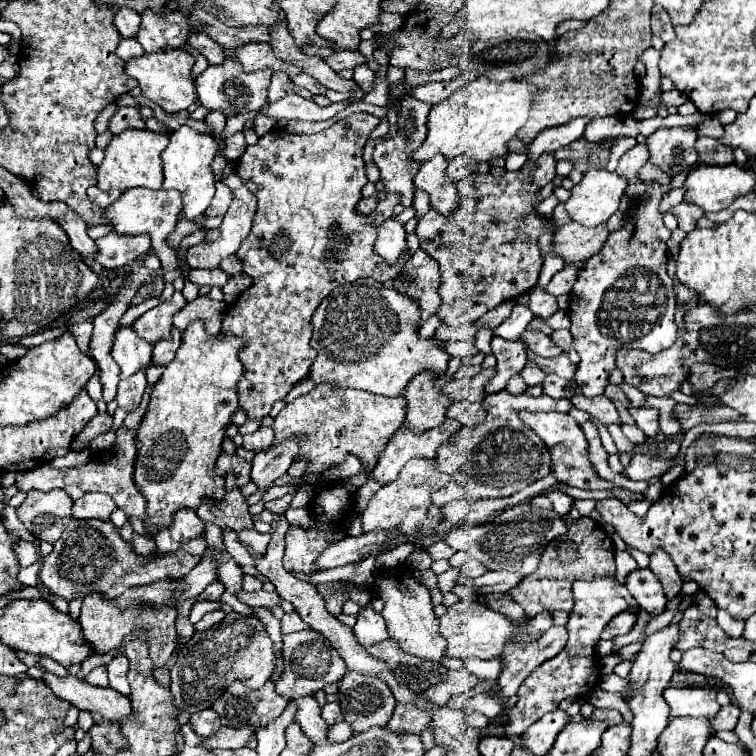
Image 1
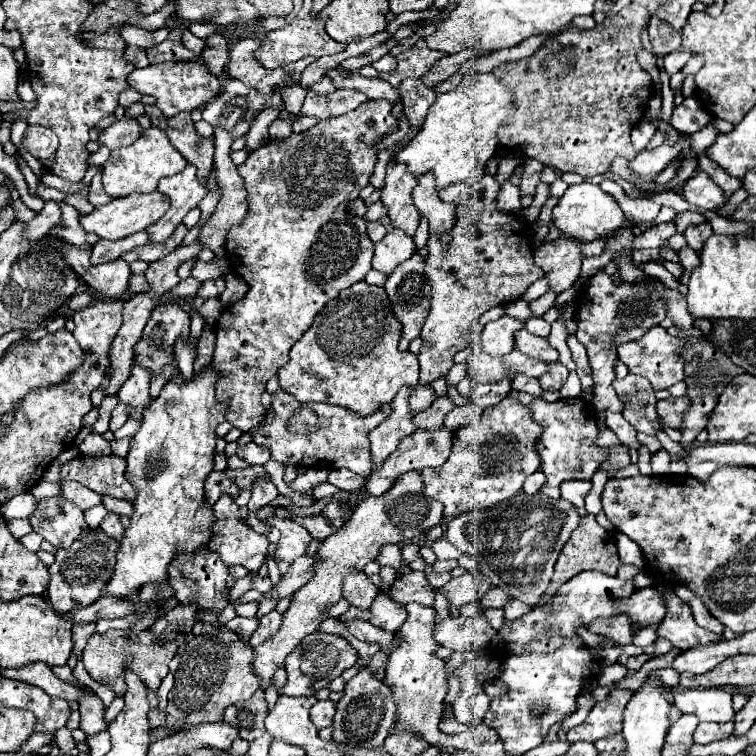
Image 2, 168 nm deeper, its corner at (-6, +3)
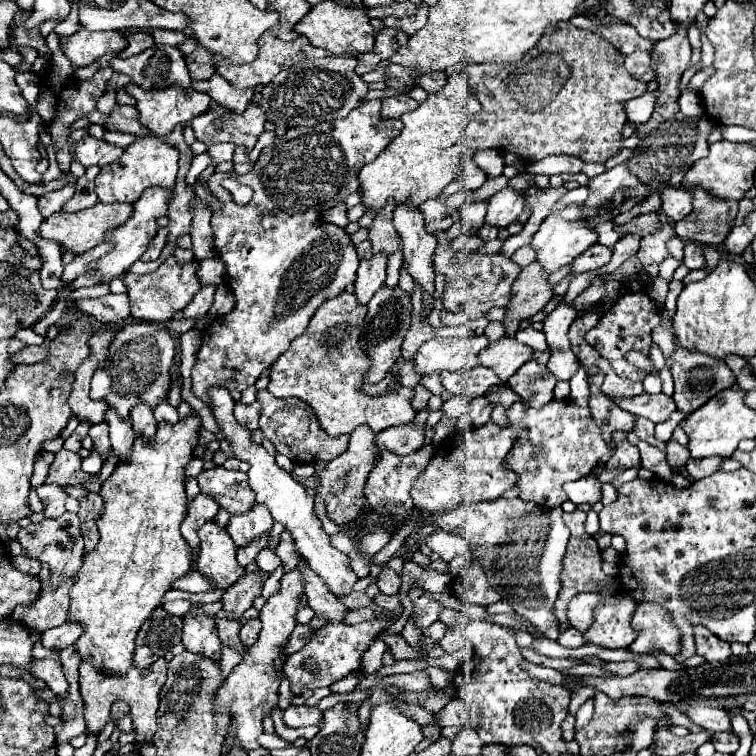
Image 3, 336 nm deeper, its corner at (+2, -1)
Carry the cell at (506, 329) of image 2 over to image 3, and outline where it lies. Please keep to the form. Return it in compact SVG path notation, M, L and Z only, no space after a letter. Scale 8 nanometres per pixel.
M486 336L472 338L432 338L424 342L414 358L414 368L420 376L430 376L442 370L462 370L478 366L478 352L488 346Z

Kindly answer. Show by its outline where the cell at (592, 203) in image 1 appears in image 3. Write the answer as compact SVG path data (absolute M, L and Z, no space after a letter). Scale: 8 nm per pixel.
M576 204L560 210L560 212L552 212L540 226L540 230L532 236L530 246L536 250L536 262L550 274L566 264L570 264L576 256L580 256L586 248L590 248L592 244L596 244L596 232L592 228L586 226L586 222L580 220L580 208Z

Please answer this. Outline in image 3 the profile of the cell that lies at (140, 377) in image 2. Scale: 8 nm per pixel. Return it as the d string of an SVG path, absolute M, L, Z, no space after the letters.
M108 408L104 420L106 420L108 428L110 428L110 442L112 442L112 450L114 450L116 458L118 458L118 462L130 460L130 452L132 452L132 444L134 444L132 420L130 418L120 420L112 408Z

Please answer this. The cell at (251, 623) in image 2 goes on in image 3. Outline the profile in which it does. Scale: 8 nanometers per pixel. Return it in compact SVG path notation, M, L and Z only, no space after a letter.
M222 648L222 662L220 662L220 666L222 666L222 676L224 676L224 680L228 678L228 674L230 674L230 670L236 666L236 664L240 664L240 658L242 658L242 654L240 652L236 652L236 650L232 650L232 648Z

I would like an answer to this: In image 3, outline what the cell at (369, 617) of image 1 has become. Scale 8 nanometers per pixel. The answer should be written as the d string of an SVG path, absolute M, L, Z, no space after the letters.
M210 386L206 394L210 398L212 414L216 418L216 424L220 428L220 432L224 434L224 438L228 440L234 458L250 464L248 484L250 484L250 488L256 494L256 502L262 504L262 506L266 506L268 512L270 512L270 516L276 522L280 522L292 534L298 552L306 558L306 562L310 564L310 568L330 586L330 590L336 596L348 594L352 590L354 582L358 580L358 576L354 574L354 570L348 564L350 558L344 552L336 550L330 544L330 536L324 532L322 522L314 514L314 496L310 496L304 486L300 486L296 480L292 480L292 476L276 464L274 456L270 456L260 444L254 444L252 442L252 432L248 428L242 428L236 422L236 418L234 418L234 406L236 406L236 402L232 400L232 396L230 396L230 392L226 388L222 388L222 386Z

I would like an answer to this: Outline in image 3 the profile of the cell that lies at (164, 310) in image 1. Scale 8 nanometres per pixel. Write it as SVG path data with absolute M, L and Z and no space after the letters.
M134 322L126 324L112 340L108 348L108 360L92 378L90 396L92 400L104 400L110 408L116 408L120 418L128 418L132 408L140 402L148 404L152 410L166 400L172 378L170 368L174 366L176 340L164 330L164 326L154 322Z

